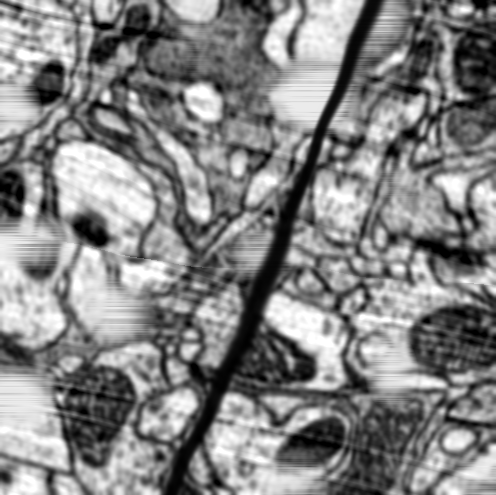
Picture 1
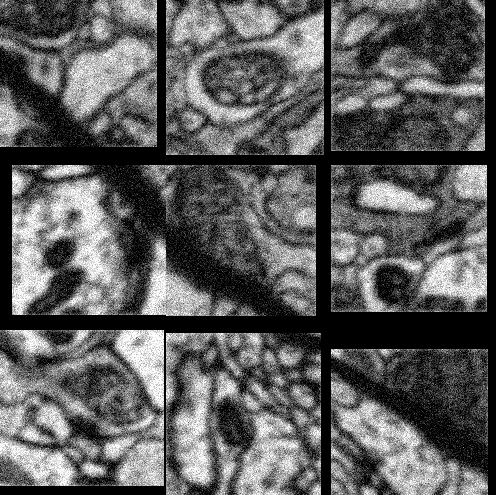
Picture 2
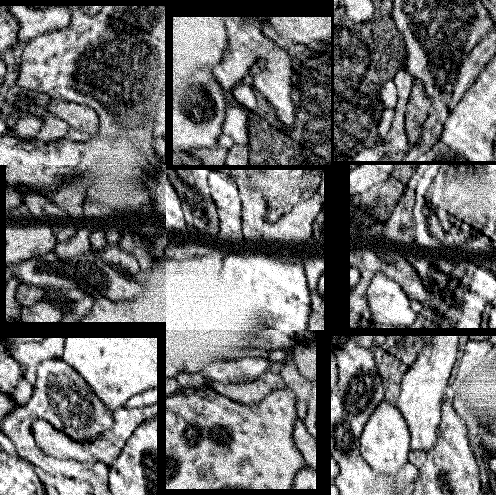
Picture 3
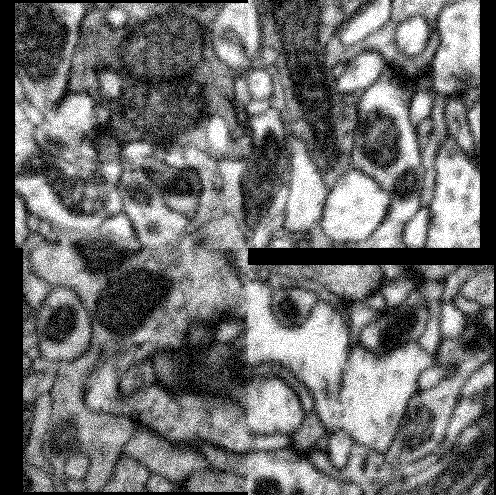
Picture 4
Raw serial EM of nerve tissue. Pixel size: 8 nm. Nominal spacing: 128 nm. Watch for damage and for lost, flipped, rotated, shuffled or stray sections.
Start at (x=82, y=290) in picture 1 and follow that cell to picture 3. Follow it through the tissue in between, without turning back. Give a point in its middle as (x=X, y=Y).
(x=423, y=385)

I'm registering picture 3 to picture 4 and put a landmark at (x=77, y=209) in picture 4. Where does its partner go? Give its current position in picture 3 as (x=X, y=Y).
(x=468, y=234)

